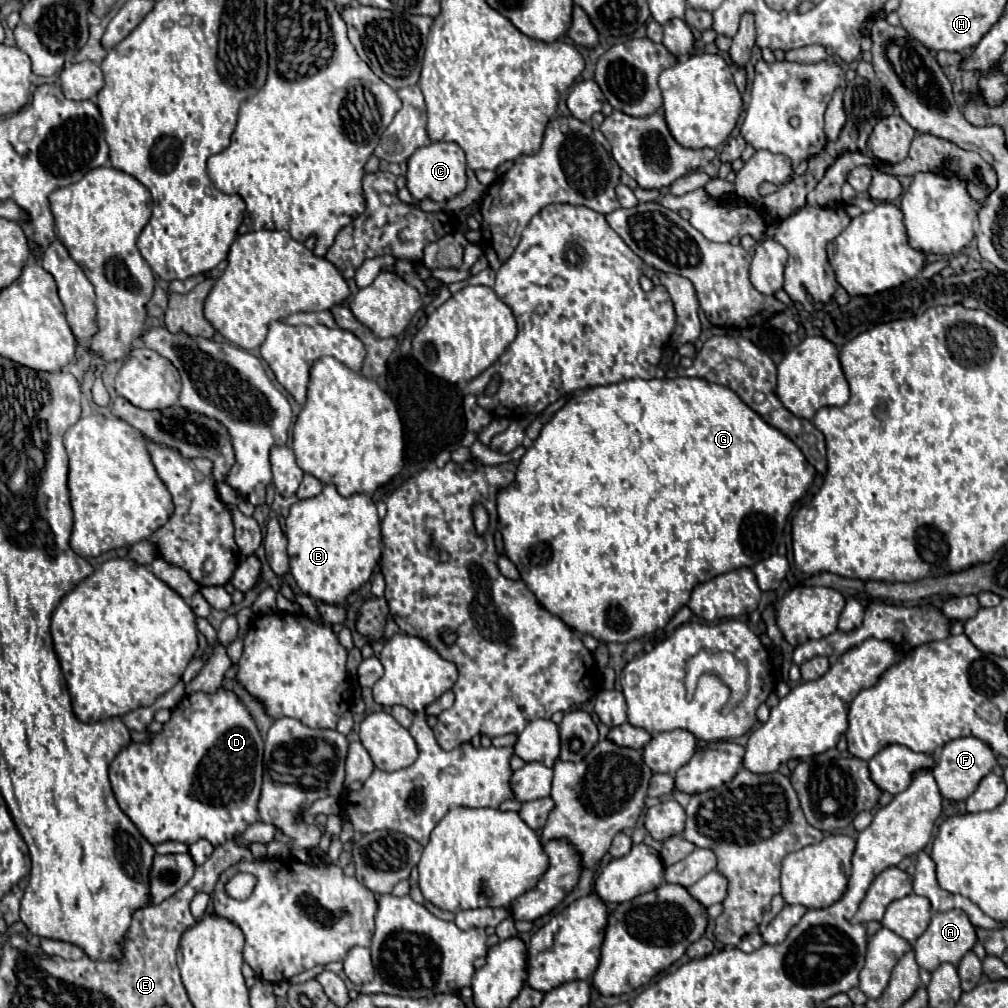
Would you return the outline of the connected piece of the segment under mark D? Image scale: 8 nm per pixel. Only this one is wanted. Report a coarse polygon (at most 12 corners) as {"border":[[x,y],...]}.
{"border":[[232,690],[184,696],[110,764],[150,844],[258,820],[264,742]]}

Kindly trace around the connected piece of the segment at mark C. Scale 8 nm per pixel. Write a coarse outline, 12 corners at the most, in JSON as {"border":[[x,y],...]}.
{"border":[[432,142],[408,160],[416,200],[446,202],[466,188],[464,150]]}

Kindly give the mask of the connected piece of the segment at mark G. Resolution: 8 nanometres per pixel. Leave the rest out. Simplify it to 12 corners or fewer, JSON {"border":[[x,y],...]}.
{"border":[[702,378],[592,386],[498,492],[578,634],[776,554],[816,470]]}

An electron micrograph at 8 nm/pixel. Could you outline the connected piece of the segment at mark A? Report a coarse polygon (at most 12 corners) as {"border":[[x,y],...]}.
{"border":[[962,910],[938,912],[914,944],[920,968],[958,964],[976,942]]}

